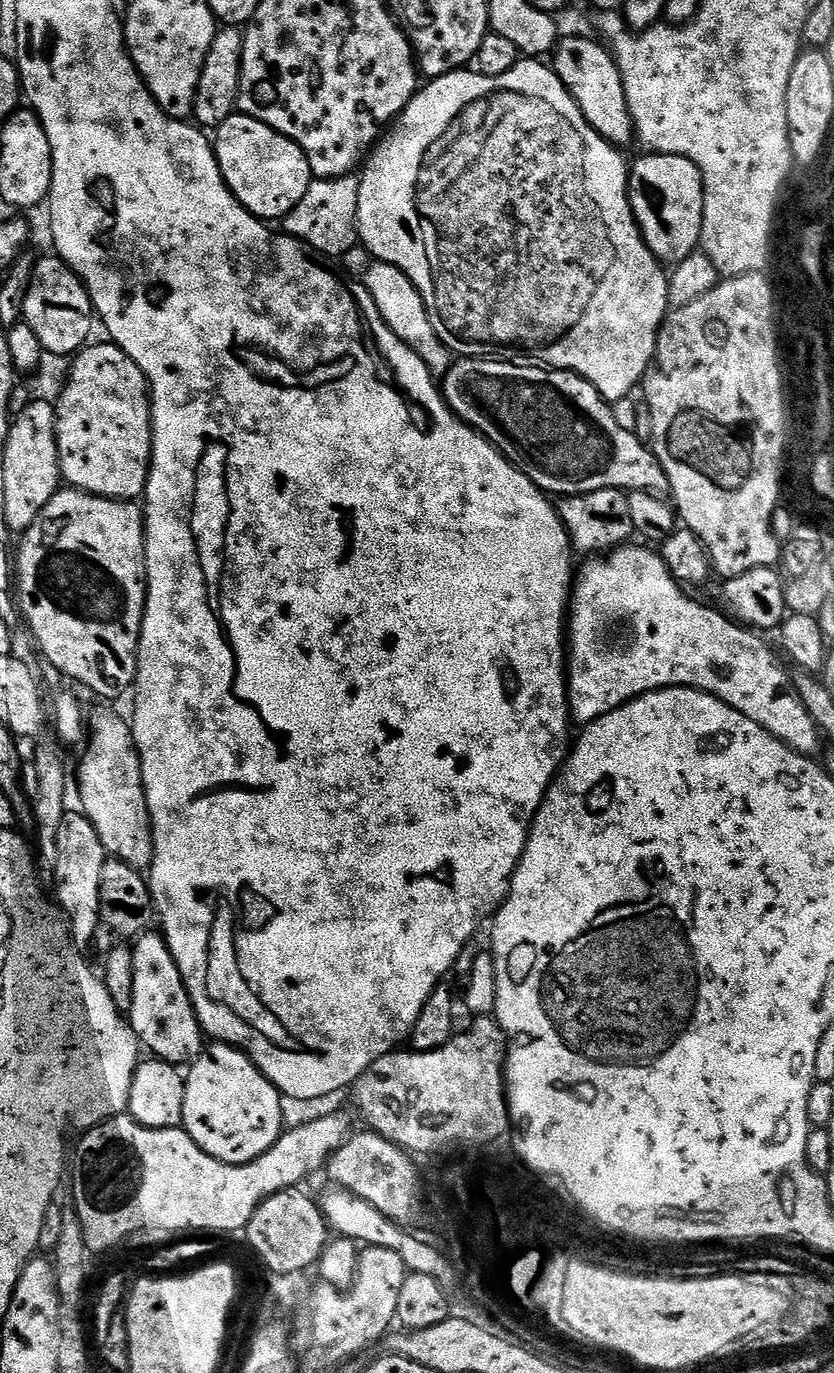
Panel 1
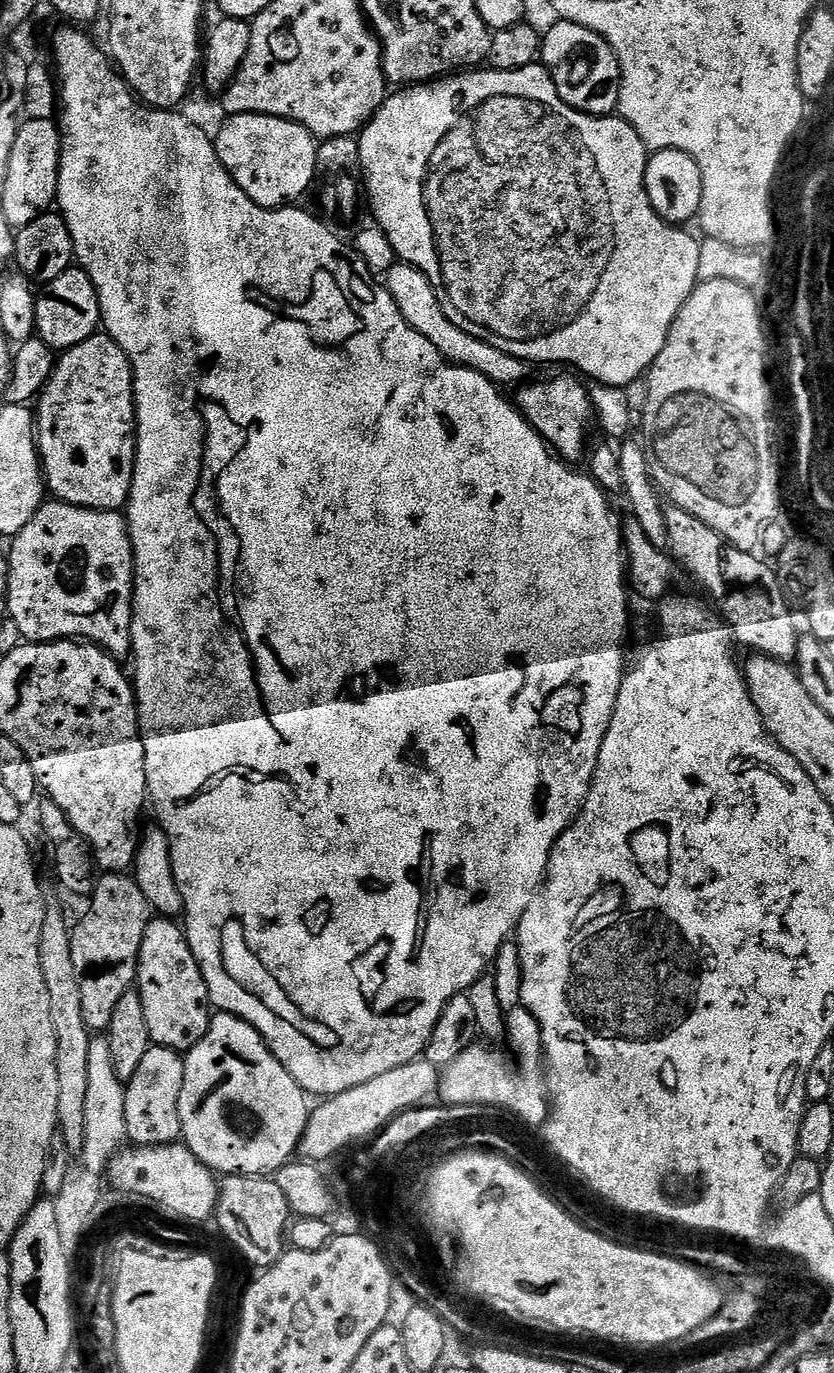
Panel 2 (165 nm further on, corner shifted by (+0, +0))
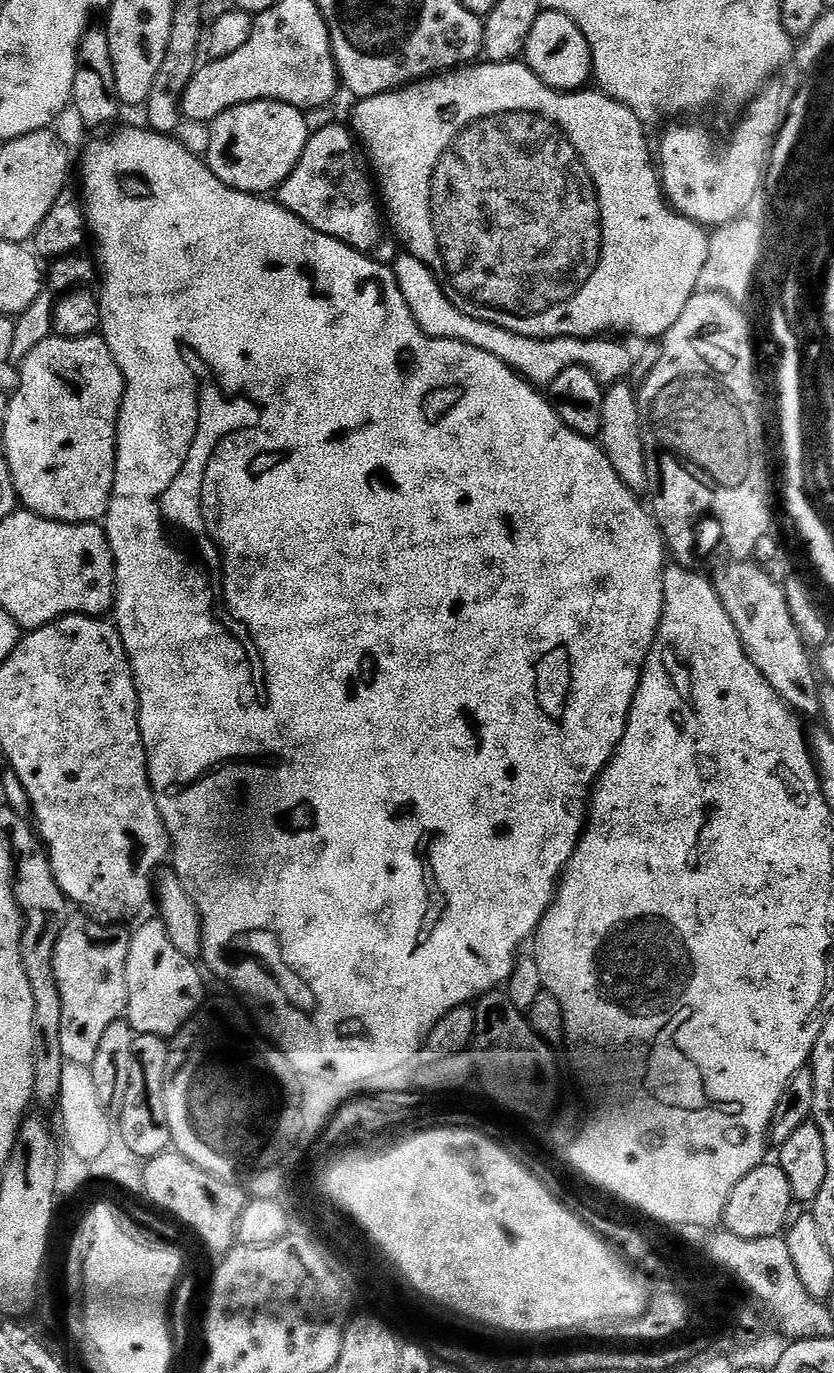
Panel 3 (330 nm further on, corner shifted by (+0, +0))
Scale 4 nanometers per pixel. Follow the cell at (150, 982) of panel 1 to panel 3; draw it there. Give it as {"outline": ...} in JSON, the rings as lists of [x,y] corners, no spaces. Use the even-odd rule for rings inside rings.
{"outline":[[[158,918],[146,921],[136,933],[131,934],[128,944],[129,957],[126,958],[126,990],[128,991],[126,1019],[128,1023],[141,1037],[142,1035],[175,1037],[176,1033],[201,1011],[199,1008],[204,1000],[204,980],[196,969],[197,961],[186,958],[186,954],[180,953],[175,948],[174,942],[170,942],[166,934],[166,926]]]}

